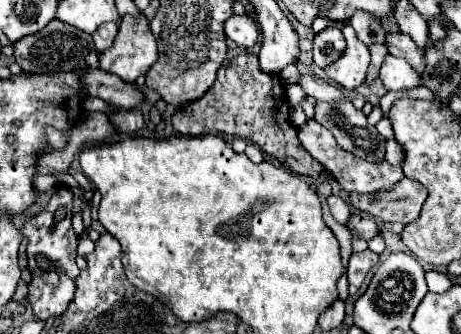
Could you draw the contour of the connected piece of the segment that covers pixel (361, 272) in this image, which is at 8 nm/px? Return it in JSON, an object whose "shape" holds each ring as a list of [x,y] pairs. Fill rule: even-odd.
{"shape":[[[363,250],[360,253],[352,253],[349,260],[349,268],[347,268],[347,276],[349,276],[349,294],[355,294],[363,282],[363,278],[367,276],[367,272],[379,262],[379,256],[371,250]]]}

